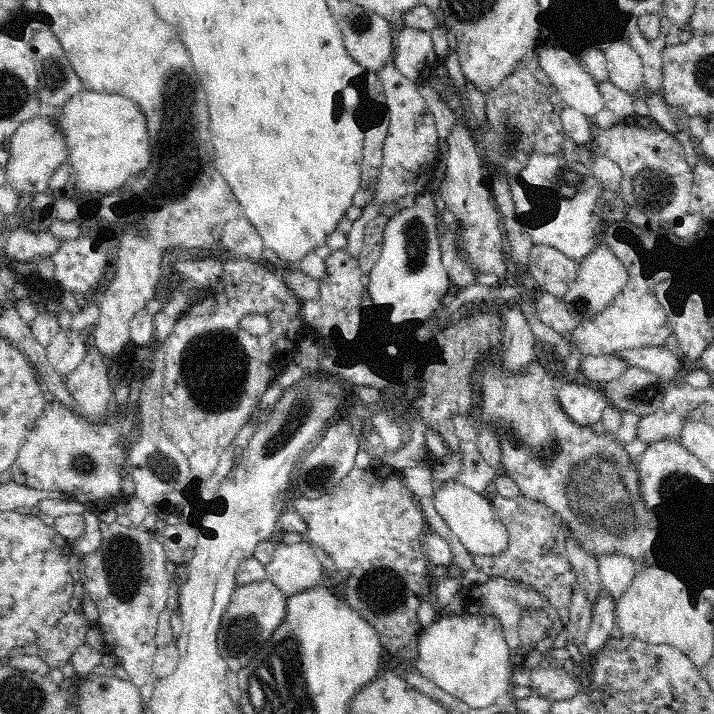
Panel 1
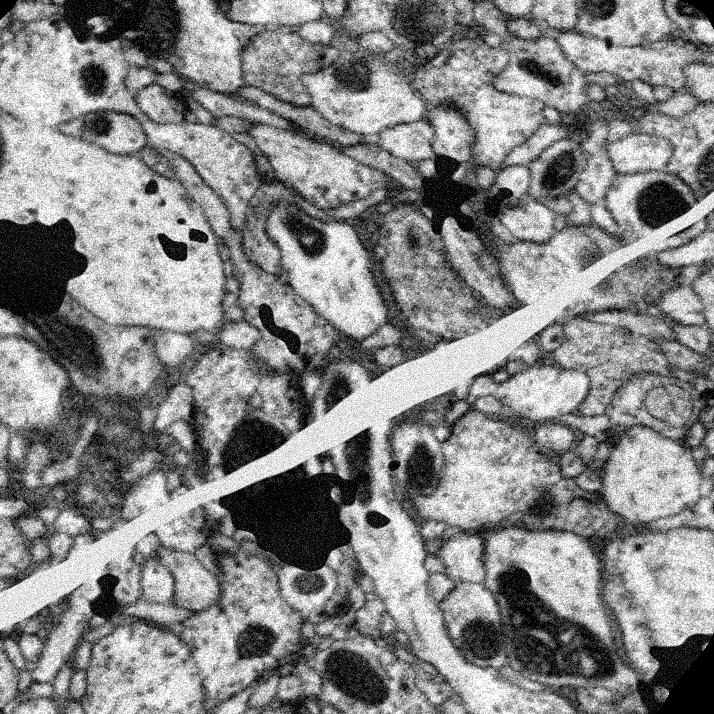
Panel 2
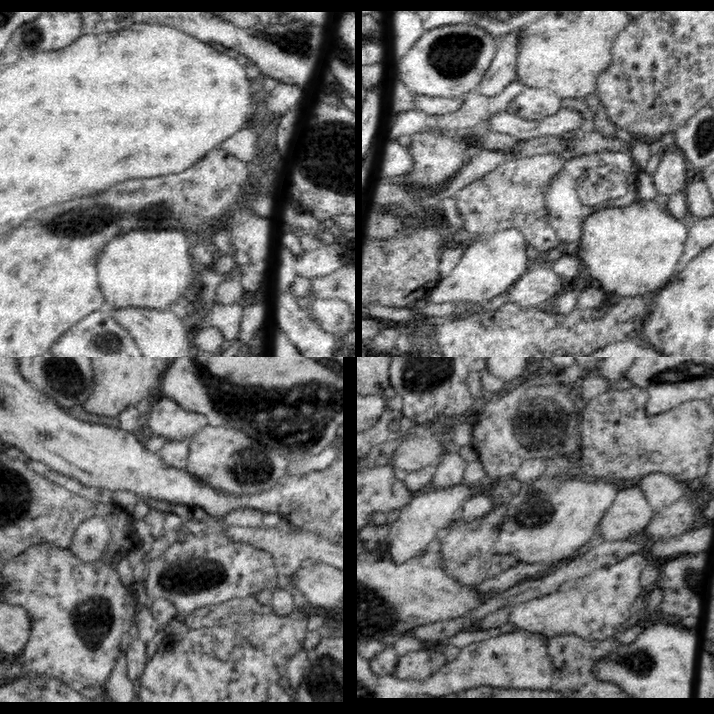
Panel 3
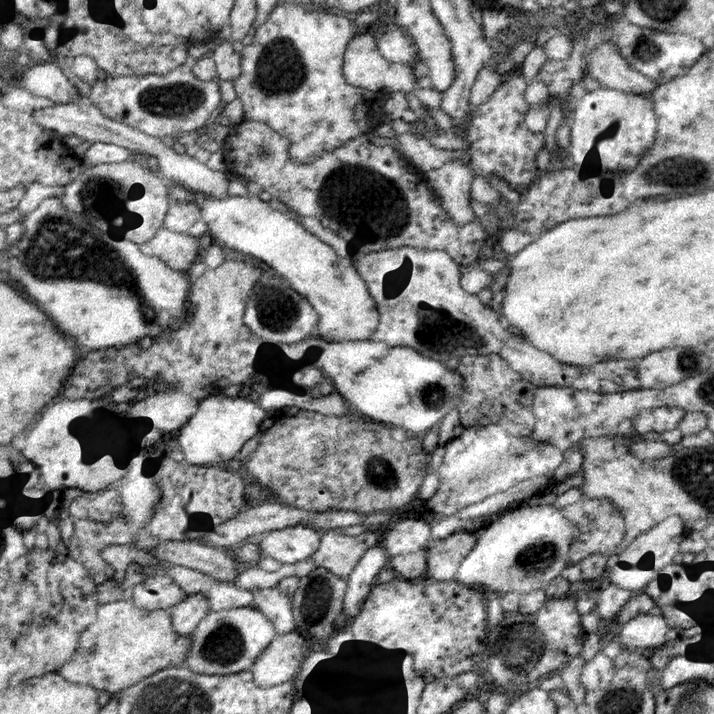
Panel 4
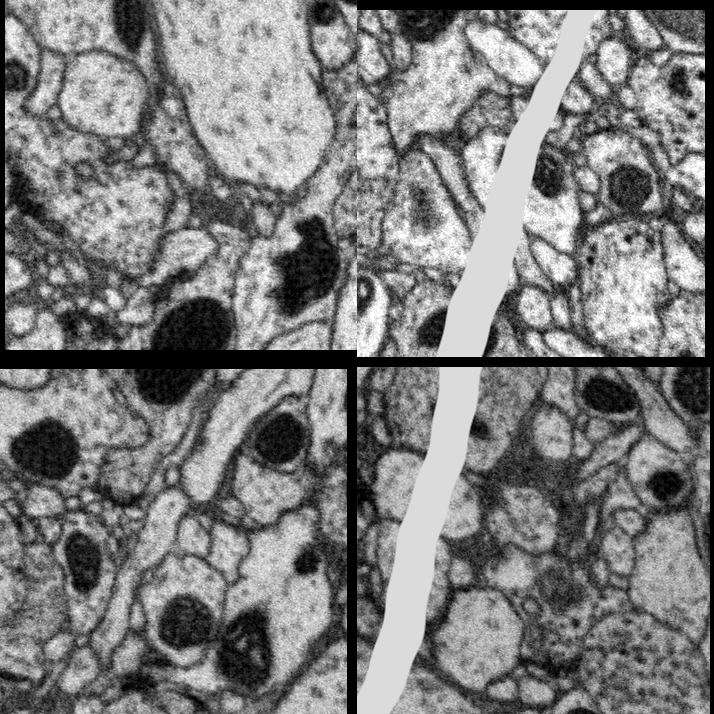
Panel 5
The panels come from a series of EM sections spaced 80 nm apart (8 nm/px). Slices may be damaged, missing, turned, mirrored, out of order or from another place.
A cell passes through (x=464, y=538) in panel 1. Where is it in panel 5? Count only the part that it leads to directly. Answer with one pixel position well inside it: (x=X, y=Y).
(x=406, y=489)

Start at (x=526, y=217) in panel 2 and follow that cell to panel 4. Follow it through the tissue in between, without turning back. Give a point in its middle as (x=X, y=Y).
(x=297, y=544)

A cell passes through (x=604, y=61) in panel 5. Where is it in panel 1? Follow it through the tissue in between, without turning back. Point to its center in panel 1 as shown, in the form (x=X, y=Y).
(x=624, y=64)

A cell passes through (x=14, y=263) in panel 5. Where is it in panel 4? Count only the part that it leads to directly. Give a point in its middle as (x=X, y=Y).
(x=413, y=16)

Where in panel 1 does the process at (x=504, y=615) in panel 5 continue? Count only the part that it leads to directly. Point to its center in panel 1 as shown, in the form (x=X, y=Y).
(x=467, y=656)

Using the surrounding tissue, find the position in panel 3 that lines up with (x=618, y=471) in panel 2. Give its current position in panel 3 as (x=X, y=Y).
(x=613, y=263)

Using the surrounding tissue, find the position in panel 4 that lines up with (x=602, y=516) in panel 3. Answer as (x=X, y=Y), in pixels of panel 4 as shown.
(x=467, y=554)

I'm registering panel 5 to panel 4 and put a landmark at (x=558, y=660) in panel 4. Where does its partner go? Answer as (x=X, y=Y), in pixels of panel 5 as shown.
(x=647, y=151)

